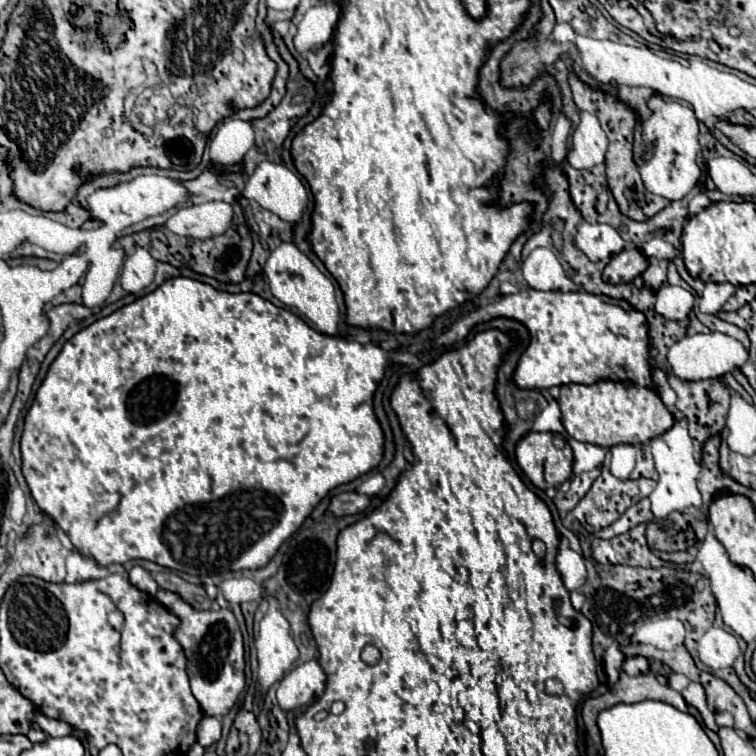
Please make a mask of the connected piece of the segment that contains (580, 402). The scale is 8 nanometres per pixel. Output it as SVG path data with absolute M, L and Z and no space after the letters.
M598 381L594 385L562 385L558 405L566 433L576 441L586 441L600 447L614 447L624 443L644 445L676 423L674 415L666 409L654 389L634 383Z

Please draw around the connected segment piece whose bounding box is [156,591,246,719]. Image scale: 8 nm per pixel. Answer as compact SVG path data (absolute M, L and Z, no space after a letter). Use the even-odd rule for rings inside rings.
M158 591L156 599L176 617L180 617L180 627L176 629L174 637L186 651L192 695L196 697L204 713L222 719L234 707L238 695L246 685L244 643L234 613L230 609L192 611L188 603L180 603L180 599L176 599L176 595L168 591Z

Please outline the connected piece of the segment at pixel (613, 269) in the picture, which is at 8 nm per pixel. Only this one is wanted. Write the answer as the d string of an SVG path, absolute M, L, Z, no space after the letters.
M628 247L620 251L620 255L614 255L610 259L602 279L606 283L630 283L632 279L642 275L646 267L648 267L646 257L636 247Z

